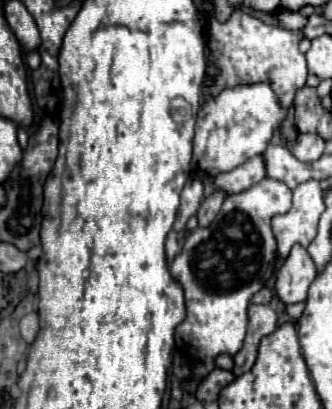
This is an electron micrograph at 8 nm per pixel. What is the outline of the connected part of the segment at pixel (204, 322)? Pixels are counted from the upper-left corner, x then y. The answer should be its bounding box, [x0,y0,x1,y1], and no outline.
[171,178,291,392]

